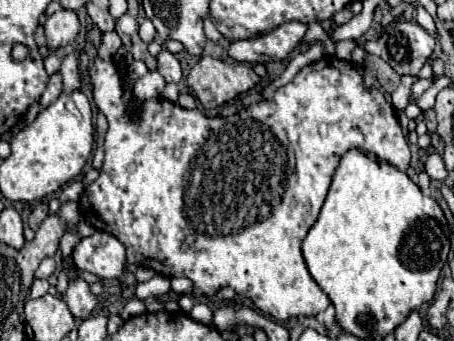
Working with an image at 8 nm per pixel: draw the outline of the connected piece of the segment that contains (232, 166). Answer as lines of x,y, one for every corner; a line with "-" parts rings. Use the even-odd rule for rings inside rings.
324,56
320,62
308,64
304,66
292,82
288,82
286,86
278,88
278,92
264,102
256,102
250,108
240,110
234,116
222,118
206,118
200,110
186,110
180,108
178,104
164,100
164,98
152,98
146,102
138,102
132,94
128,94
126,90
122,90
122,72
116,66
114,60
104,62
100,58
94,60
92,68
90,68
90,80
92,80
92,92
94,92
94,102
98,106
98,110
106,116
108,120
108,132
106,132
106,144
104,144
104,164
100,168
100,176
84,190
82,198
80,198
80,212
82,218
88,220
96,230
104,230
114,234
124,246
126,246
126,256
130,264
138,264
138,266
146,266
156,270
158,274
166,276
166,278
174,278
174,276
186,276
194,282
194,296
214,296
218,292
218,288
222,286
230,286
234,292
250,298
254,302
254,306
258,310
262,310
264,314
274,316
280,322
286,322
290,318
296,316
316,316
318,312
326,310
330,306
330,298
324,294
324,290
314,282
314,278
310,276
306,262
302,258
302,240
306,236
306,232
310,230
310,226
316,222
318,212
324,204
326,192
330,188
332,176
336,172
336,166
340,162
340,158
352,150
358,148
370,156
376,156
382,162
392,164
398,170
406,170
410,164
410,148
408,148
408,140
402,134
402,128
398,124
396,112
394,108
384,100
384,94
378,90
366,92
364,90
364,82
362,82
362,72
346,60
340,60
336,56
-
126,108
134,108
140,110
138,116
130,122
130,118
126,118
124,110

